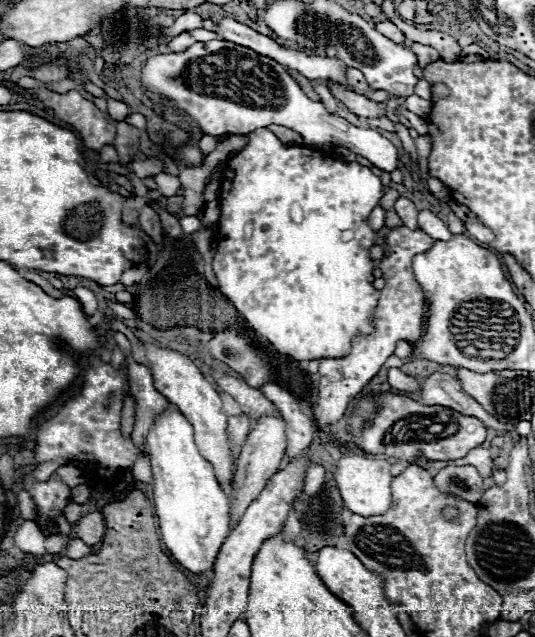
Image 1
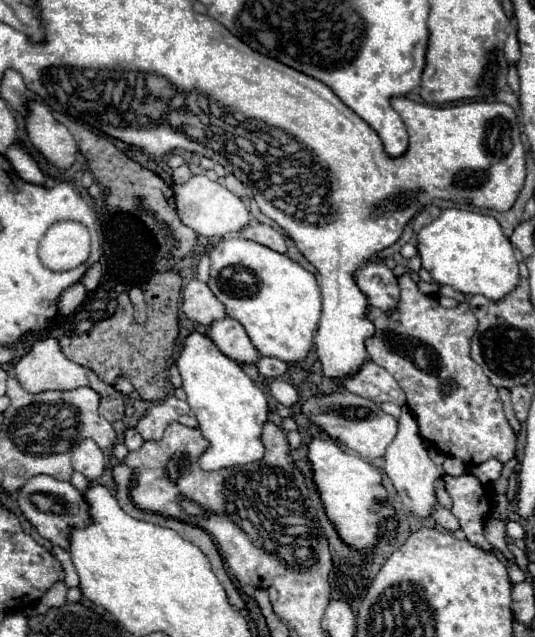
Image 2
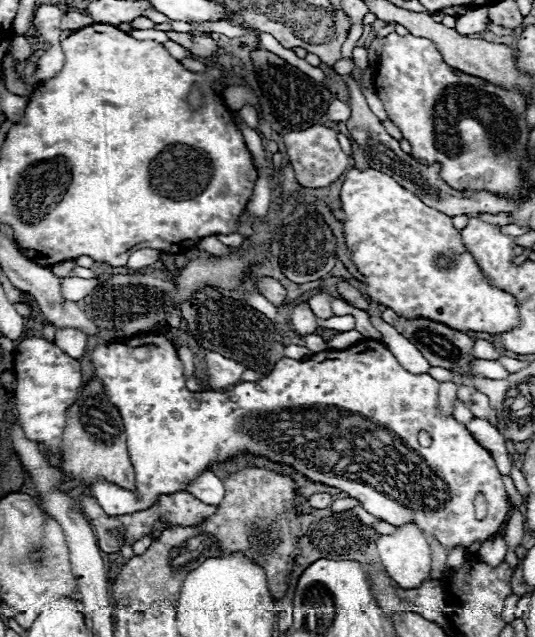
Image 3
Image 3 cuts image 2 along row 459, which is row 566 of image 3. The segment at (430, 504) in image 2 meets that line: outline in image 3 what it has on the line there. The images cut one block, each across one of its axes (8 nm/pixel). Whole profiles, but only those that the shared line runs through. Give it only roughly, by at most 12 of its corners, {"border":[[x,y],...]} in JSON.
{"border":[[416,524],[396,526],[376,544],[400,588],[430,576],[430,548]]}

